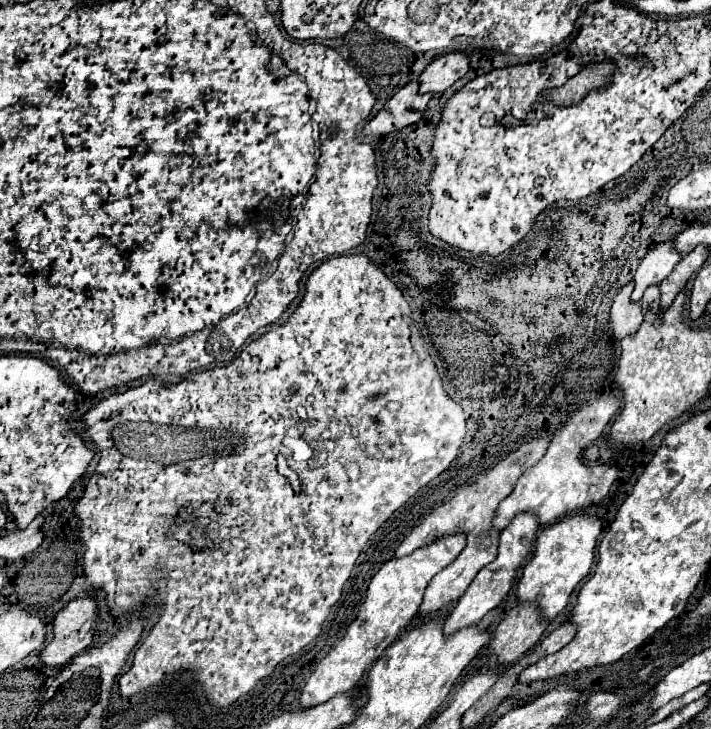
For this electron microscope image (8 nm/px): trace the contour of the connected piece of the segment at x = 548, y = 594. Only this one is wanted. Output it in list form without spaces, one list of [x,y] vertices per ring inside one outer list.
[[[586,512],[566,516],[558,520],[556,524],[544,528],[538,534],[532,556],[522,568],[524,576],[516,584],[518,600],[536,602],[542,616],[548,620],[552,620],[558,612],[562,612],[568,606],[570,594],[574,592],[578,582],[590,574],[590,568],[594,562],[594,548],[596,548],[600,532],[602,532],[602,520]]]

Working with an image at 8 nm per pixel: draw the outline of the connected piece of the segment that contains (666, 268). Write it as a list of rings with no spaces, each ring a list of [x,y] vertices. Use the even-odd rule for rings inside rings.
[[[674,238],[660,242],[654,250],[650,250],[634,274],[636,288],[632,292],[632,298],[638,302],[648,286],[660,284],[672,272],[680,258],[682,256],[678,254],[678,250],[674,250]]]

